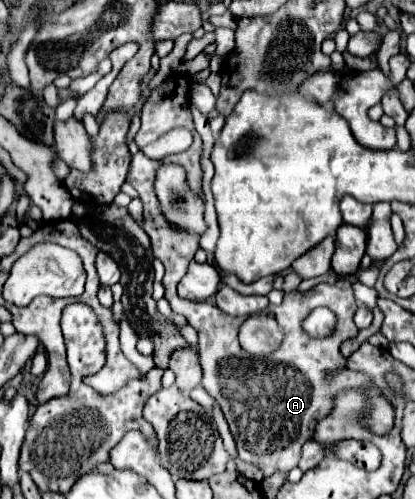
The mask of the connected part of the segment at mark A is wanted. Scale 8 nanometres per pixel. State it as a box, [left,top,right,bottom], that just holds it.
[127,74,395,476]

